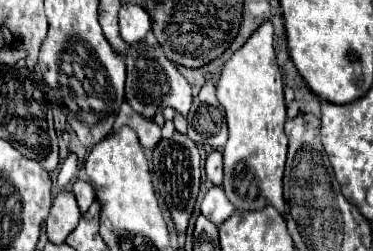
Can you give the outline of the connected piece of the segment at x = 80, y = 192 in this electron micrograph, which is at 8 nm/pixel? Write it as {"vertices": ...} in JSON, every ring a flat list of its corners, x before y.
{"vertices":[[81,179,75,181,75,185,73,185,73,195,77,197,77,203,79,203,81,213,85,213,85,211,91,207,91,203,95,201,93,187,91,187,87,181,81,181]]}

